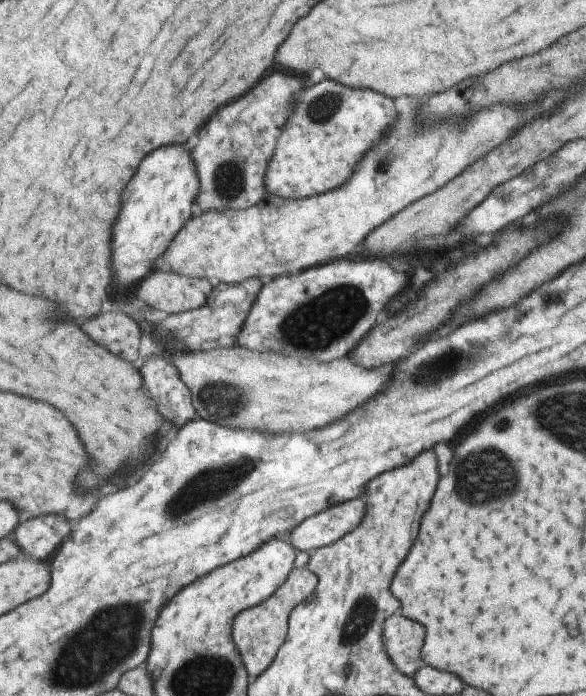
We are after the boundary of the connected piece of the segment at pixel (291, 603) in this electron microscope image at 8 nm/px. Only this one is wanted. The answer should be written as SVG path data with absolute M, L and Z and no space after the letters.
M295 566L295 570L291 572L289 580L273 594L273 598L269 598L267 602L259 604L259 606L253 606L251 610L241 612L235 618L235 622L233 622L233 640L235 640L239 652L241 652L243 660L245 660L249 676L259 678L273 666L281 646L289 638L291 612L317 592L317 584L319 584L319 578L317 578L317 574L313 570Z

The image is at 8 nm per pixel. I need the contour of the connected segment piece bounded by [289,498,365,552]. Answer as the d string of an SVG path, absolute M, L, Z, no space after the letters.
M355 498L351 502L343 502L331 506L329 510L305 520L297 526L289 540L297 548L297 552L317 552L321 548L329 548L345 538L349 532L359 528L365 520L365 500Z

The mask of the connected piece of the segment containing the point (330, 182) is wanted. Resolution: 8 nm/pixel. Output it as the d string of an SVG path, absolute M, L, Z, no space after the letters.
M323 80L319 84L307 86L293 102L289 102L289 116L283 118L281 136L277 144L277 154L267 172L267 192L269 196L277 198L307 198L315 194L323 194L327 190L339 188L349 180L353 168L363 160L365 152L383 140L387 126L395 122L397 110L389 96L379 94L375 90L351 90L339 82Z

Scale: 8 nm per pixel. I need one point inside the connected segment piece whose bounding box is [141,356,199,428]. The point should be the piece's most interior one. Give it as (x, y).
(174, 397)

